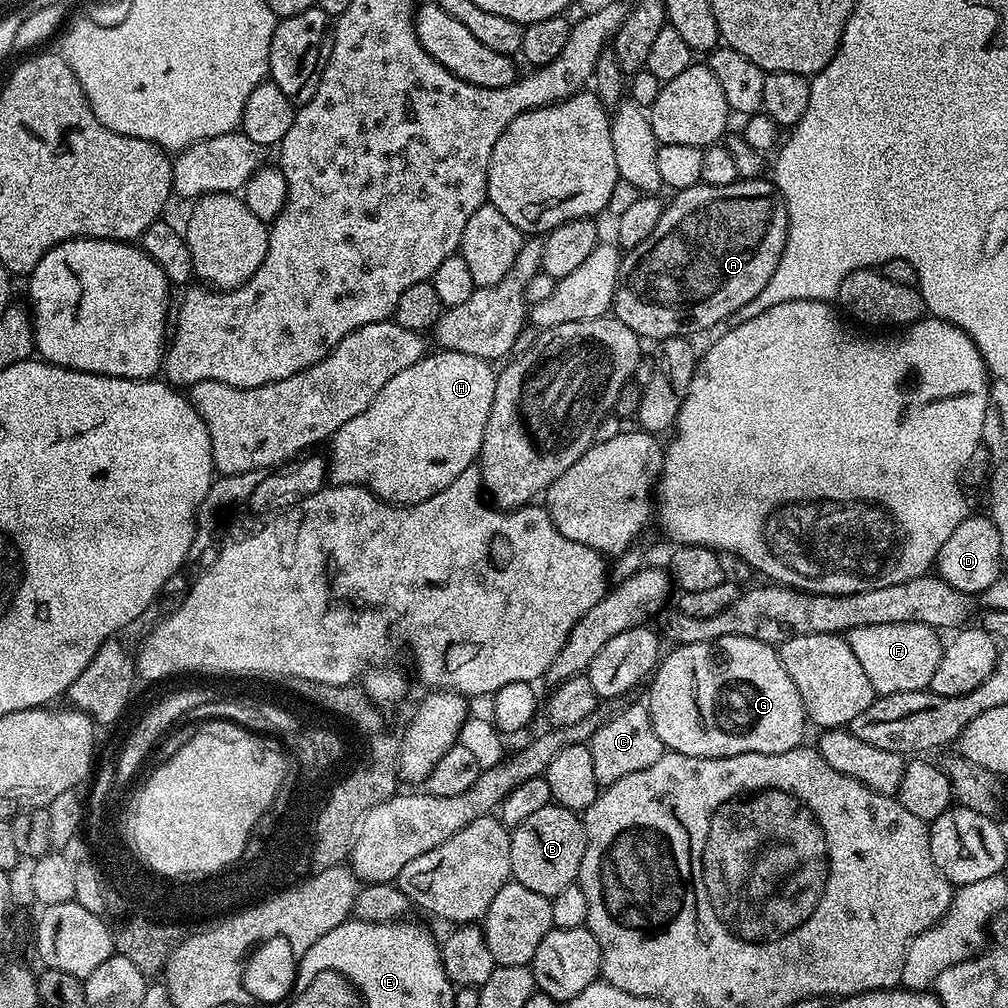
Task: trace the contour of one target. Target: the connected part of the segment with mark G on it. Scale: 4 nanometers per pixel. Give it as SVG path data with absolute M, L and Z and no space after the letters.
M727 636L705 644L682 644L673 647L671 650L673 652L669 656L667 653L656 665L656 670L652 673L650 683L647 685L647 688L649 688L648 697L646 697L648 713L654 722L654 731L658 733L658 738L662 738L667 751L717 760L723 756L737 756L738 754L750 754L751 752L778 754L791 748L801 747L803 740L800 739L804 736L804 724L806 725L804 703L798 694L798 686L794 686L794 678L790 678L790 674L786 674L786 666L782 666L779 651L773 645L763 644L754 638Z

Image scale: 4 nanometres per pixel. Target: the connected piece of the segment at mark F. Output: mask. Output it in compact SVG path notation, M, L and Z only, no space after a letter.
M883 624L882 626L858 626L846 634L854 658L862 665L866 678L877 696L889 696L899 692L922 692L931 685L934 670L938 670L942 651L941 633L925 624Z

